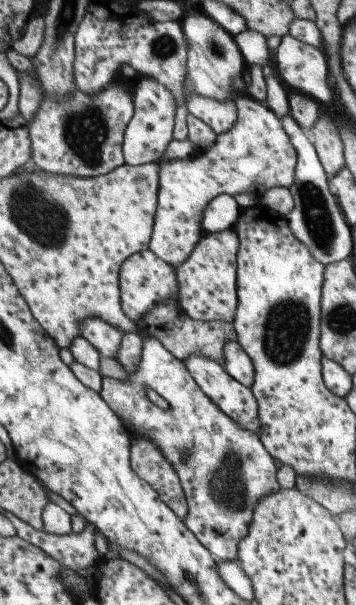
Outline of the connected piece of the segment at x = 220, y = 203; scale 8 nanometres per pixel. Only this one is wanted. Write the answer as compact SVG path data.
M224 193L212 200L204 212L203 228L206 233L234 229L240 215L240 206L236 202L236 198Z

